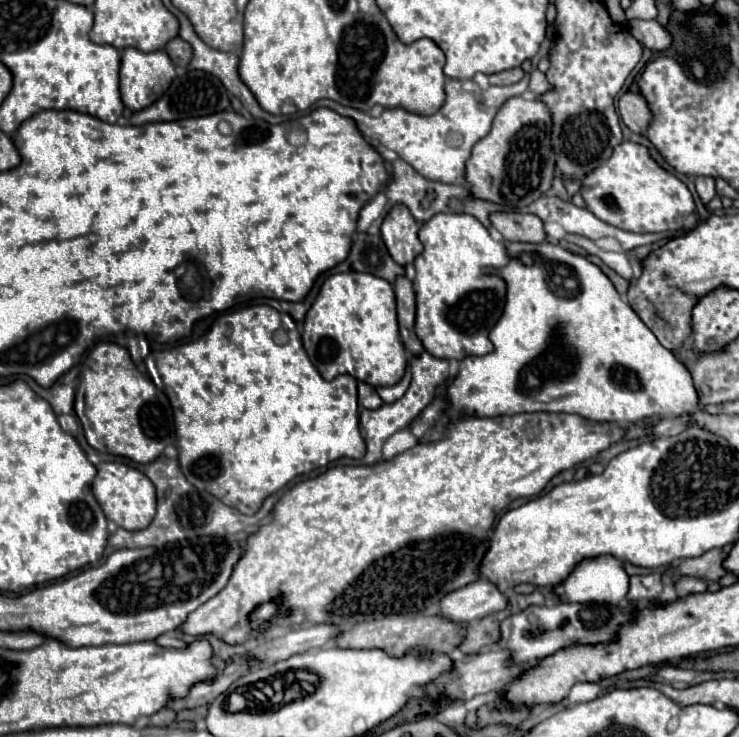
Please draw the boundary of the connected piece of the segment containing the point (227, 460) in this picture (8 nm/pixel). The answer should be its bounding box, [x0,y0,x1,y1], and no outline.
[145,304,366,514]

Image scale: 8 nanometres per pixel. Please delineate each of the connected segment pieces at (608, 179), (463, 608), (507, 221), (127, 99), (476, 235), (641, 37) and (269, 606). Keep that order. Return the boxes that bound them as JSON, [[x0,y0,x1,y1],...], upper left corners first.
[[580,142,696,234],[438,580,506,624],[490,212,546,242],[120,48,174,112],[416,214,508,360],[628,20,674,52],[250,600,280,626]]

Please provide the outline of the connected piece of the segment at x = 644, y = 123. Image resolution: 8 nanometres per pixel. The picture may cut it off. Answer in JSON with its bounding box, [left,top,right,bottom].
[618,90,652,134]

